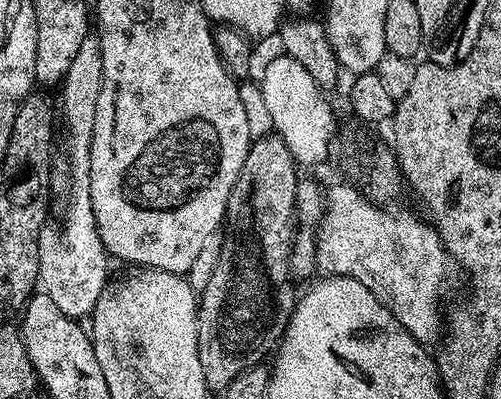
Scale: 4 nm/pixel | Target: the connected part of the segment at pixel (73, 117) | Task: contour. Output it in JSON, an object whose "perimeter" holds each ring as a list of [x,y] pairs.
{"perimeter":[[[91,35],[84,39],[84,43],[80,43],[80,51],[76,51],[76,59],[72,59],[72,67],[68,67],[66,78],[60,83],[60,90],[62,89],[62,101],[60,97],[60,121],[66,124],[66,161],[70,164],[70,182],[66,185],[66,206],[62,209],[62,226],[57,229],[54,223],[47,223],[40,231],[40,239],[38,240],[38,250],[40,251],[40,271],[38,272],[38,280],[40,282],[41,292],[48,295],[48,299],[52,299],[52,303],[56,303],[56,307],[60,307],[60,311],[64,311],[66,317],[73,317],[75,319],[89,318],[97,300],[100,299],[101,292],[104,291],[108,276],[106,276],[106,261],[108,262],[108,254],[102,240],[98,234],[96,227],[96,215],[92,211],[92,195],[90,194],[90,162],[92,160],[92,150],[94,149],[94,128],[96,127],[96,115],[100,106],[103,104],[104,94],[102,91],[102,79],[104,77],[104,69],[102,67],[102,52],[100,51],[100,39],[97,35]]]}

